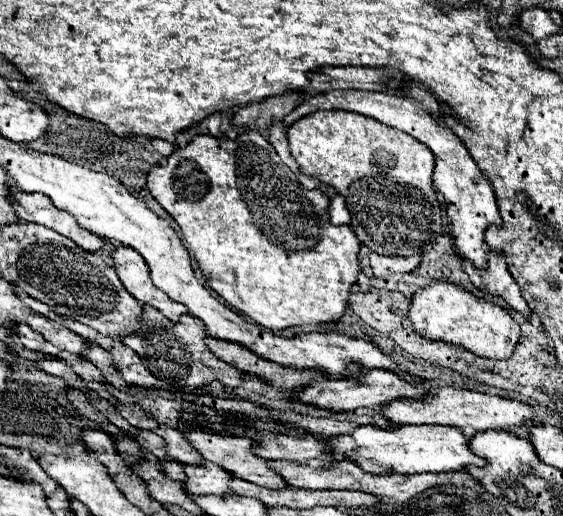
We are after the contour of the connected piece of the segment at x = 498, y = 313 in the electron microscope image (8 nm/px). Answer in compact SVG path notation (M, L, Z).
M436 280L420 288L410 300L408 318L414 324L416 332L428 340L444 340L456 346L464 346L484 358L508 358L520 338L520 326L506 308L478 298L462 286L446 280Z

